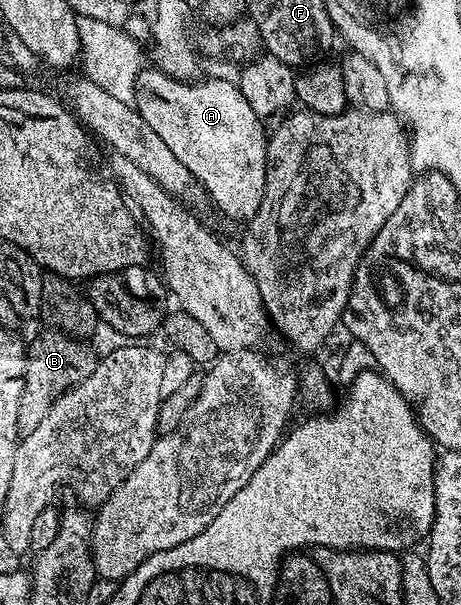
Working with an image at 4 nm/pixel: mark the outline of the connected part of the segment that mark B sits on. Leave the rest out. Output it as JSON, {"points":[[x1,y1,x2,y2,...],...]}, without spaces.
{"points":[[41,328,41,331,30,341,27,346,25,359,25,383,23,396,19,396,19,420,17,433,24,436,35,431,39,422,43,420,51,406,55,404,69,389,87,380,99,361,99,354,89,347,88,341,72,338,71,335,61,330]]}

